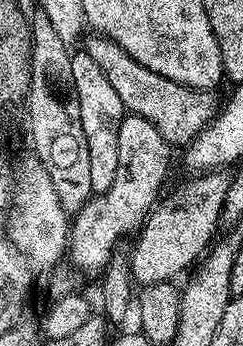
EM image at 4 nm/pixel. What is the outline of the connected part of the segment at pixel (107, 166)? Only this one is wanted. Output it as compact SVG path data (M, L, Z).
M87 50L75 51L71 59L72 86L80 106L81 126L89 147L92 189L95 193L102 193L109 189L109 185L113 185L113 177L117 177L117 137L125 112L121 105L121 97L117 97L113 85L109 85L105 73L101 73L97 61L93 61L93 57L89 57Z

